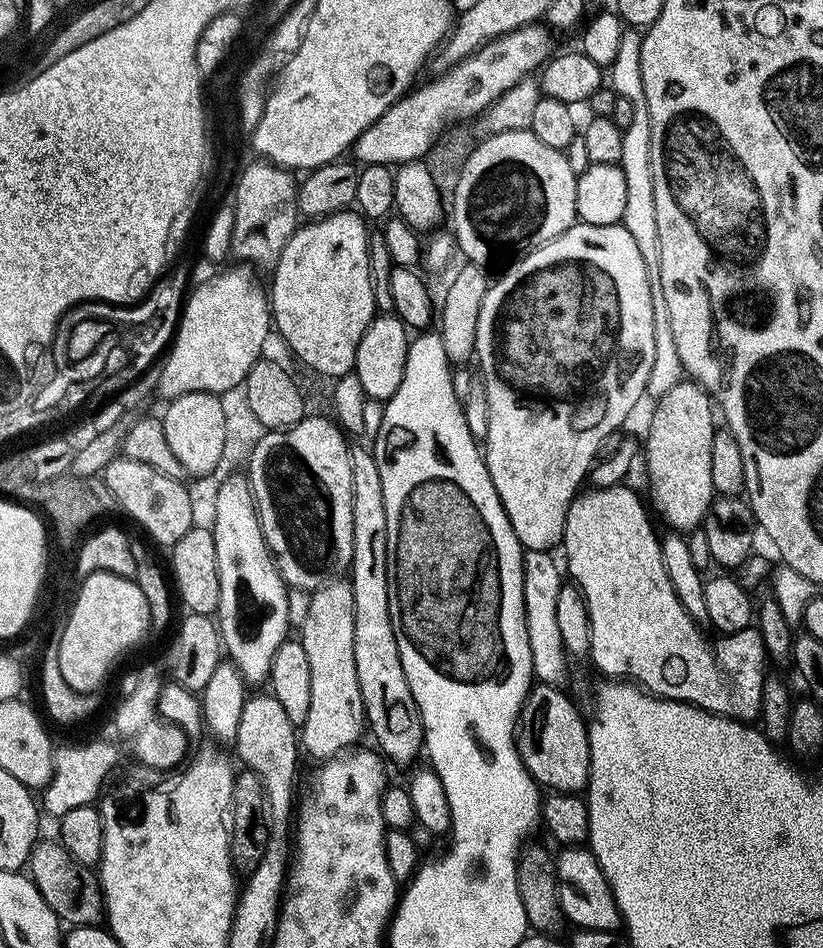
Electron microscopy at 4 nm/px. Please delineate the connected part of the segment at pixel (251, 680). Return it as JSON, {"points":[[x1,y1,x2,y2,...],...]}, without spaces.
{"points":[[247,479,224,480,220,489,215,489,214,497,215,520,210,527,216,547,220,590,214,616,218,621,222,648,249,685,264,684,269,679,275,652,290,636,290,588,280,577,260,525,262,516,251,483]]}

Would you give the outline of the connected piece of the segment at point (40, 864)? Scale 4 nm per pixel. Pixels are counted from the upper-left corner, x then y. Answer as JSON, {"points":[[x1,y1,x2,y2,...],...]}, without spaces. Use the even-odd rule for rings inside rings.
{"points":[[41,839,32,848,26,865,31,880,36,884,50,910,68,926,81,924,99,925,104,912,104,893,100,890,97,873,91,867,80,864,55,839]]}

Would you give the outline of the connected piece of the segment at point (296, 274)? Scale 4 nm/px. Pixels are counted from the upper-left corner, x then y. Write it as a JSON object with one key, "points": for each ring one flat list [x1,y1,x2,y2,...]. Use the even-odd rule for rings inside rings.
{"points":[[356,210,335,212,332,216,322,216,297,227,296,233,286,242,280,260,272,276,270,288,270,311,275,331,280,331,288,348,308,368,313,368,320,376,339,378,351,373,356,366,358,342,378,314,374,302,374,286,370,270,370,228,364,216]]}

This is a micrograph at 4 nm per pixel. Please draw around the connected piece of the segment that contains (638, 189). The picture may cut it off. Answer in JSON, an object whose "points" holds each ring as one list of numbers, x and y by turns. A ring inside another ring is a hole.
{"points":[[625,31,618,58,610,65,610,87,622,98,623,103,632,107,632,121,623,129,622,158,620,169,626,174,626,214,623,225,630,230,630,238,638,242,638,254,646,262,646,278,650,282,650,298,654,306,654,366,650,366,647,395,659,398,670,394,674,386,685,383,686,373,682,358,678,356,678,345,674,340,674,326,670,324,670,310,666,307,666,294,662,290,660,273,660,247,658,246,658,217,654,214,654,178,650,166,650,110,646,106,646,90,642,86,642,66,639,31]]}

